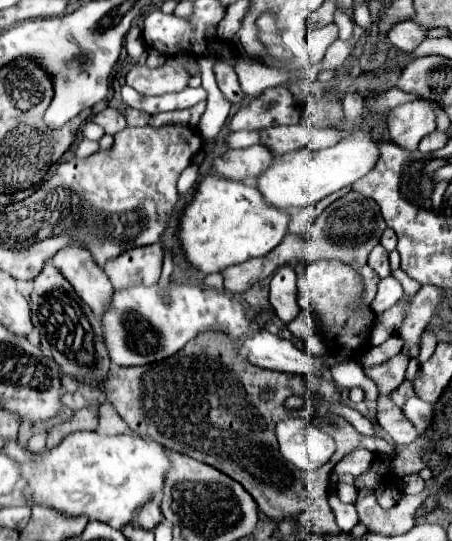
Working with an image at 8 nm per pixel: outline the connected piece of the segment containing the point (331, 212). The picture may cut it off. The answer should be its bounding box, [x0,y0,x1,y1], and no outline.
[222,192,386,304]

